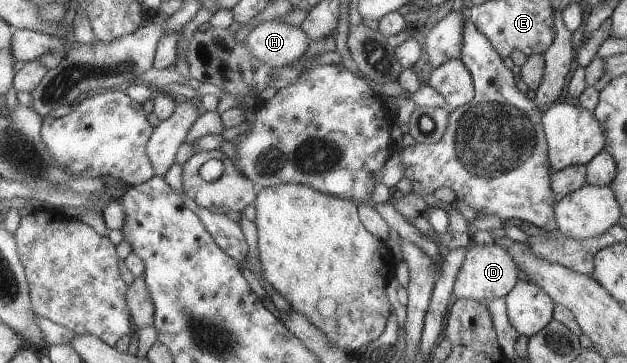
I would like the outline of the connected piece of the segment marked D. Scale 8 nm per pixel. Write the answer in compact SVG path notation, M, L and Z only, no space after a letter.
M475 244L466 253L465 261L458 271L453 293L457 298L472 300L488 299L491 303L501 301L521 279L520 269L512 255L499 244Z

